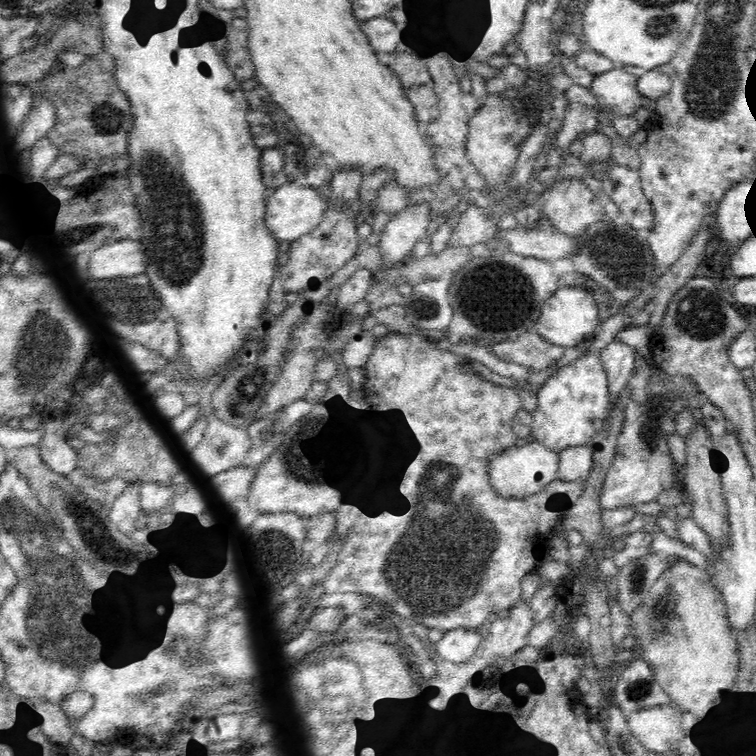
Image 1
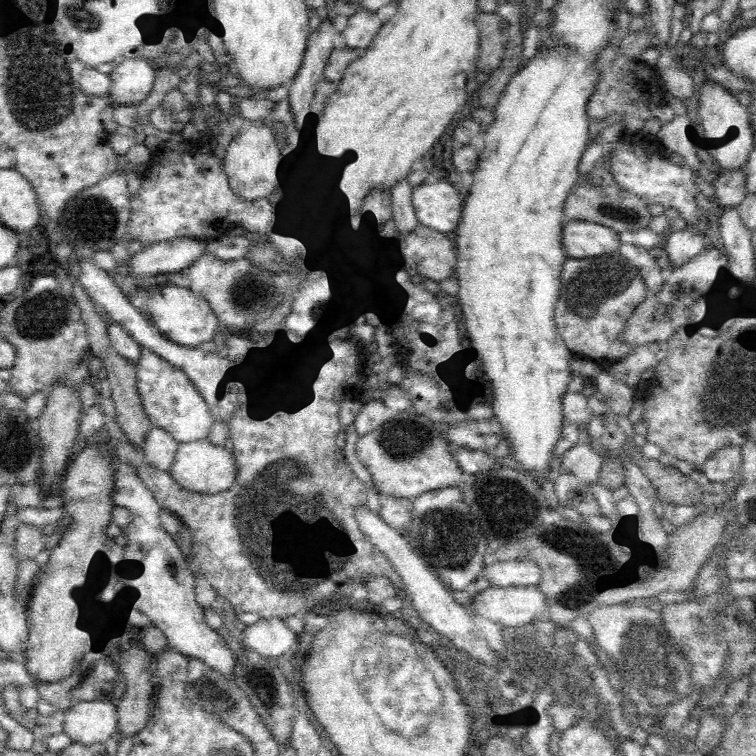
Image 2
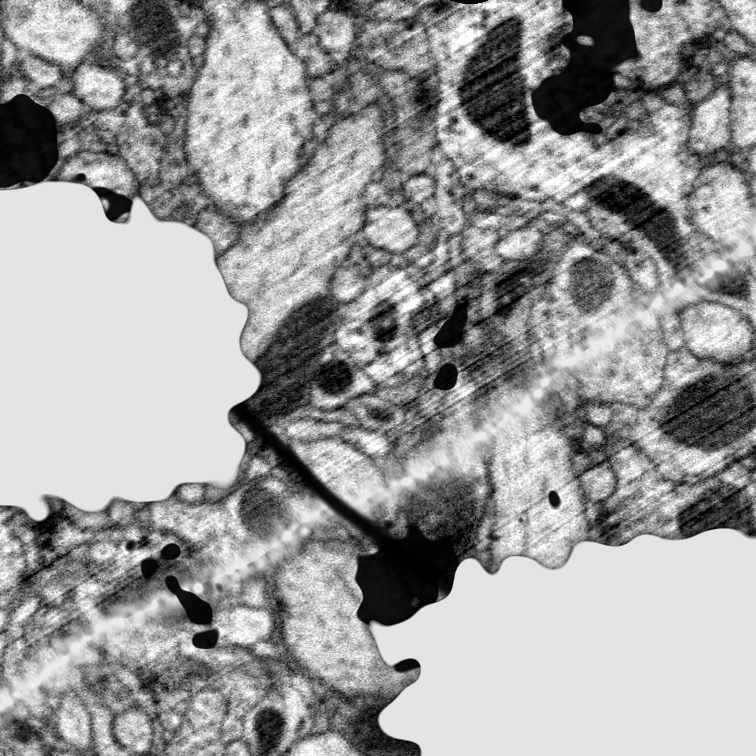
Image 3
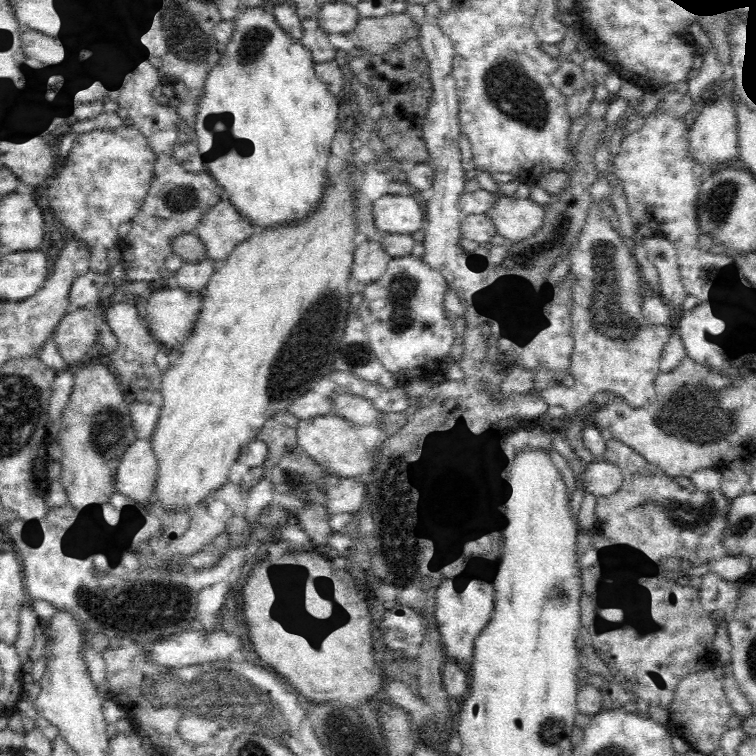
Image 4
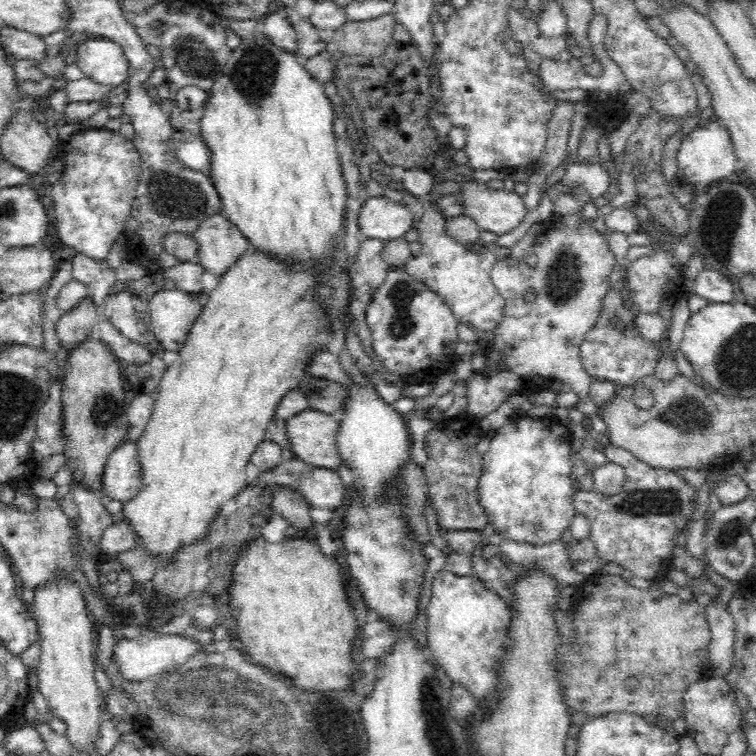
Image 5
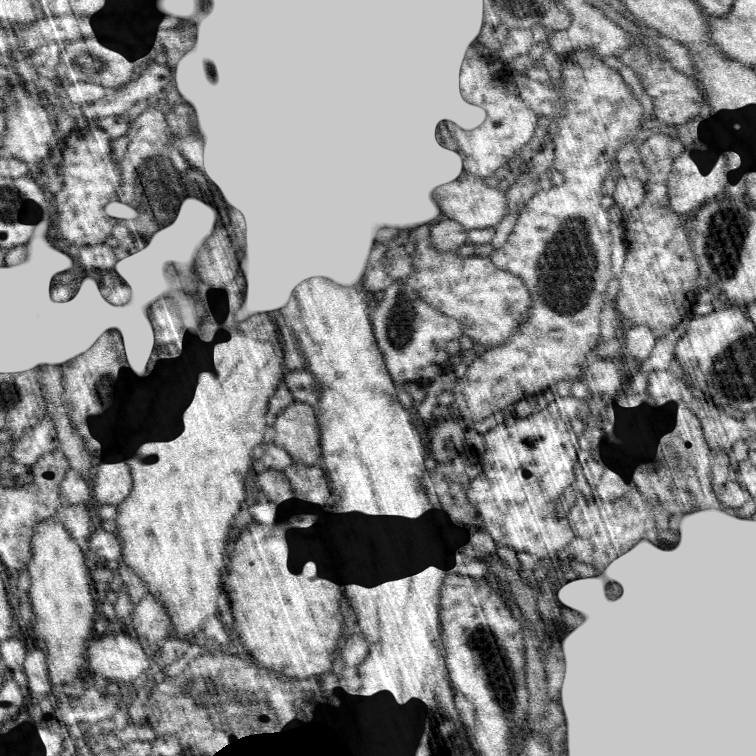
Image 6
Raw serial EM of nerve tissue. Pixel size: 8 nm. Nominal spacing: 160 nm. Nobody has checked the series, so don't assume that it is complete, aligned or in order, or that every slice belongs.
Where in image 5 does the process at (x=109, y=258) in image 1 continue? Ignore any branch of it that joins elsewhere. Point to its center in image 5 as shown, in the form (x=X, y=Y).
(x=499, y=211)

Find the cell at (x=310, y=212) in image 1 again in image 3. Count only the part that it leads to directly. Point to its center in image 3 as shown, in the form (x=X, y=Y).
(x=392, y=229)

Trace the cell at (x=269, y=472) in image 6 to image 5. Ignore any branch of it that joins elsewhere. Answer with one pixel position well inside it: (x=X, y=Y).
(x=291, y=505)

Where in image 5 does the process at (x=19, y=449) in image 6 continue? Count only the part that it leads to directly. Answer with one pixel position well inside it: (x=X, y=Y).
(x=50, y=440)

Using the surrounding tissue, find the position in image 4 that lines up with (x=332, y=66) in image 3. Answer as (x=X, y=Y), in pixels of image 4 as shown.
(x=344, y=55)

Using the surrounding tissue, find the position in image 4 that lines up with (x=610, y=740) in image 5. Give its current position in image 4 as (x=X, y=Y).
(x=610, y=740)

